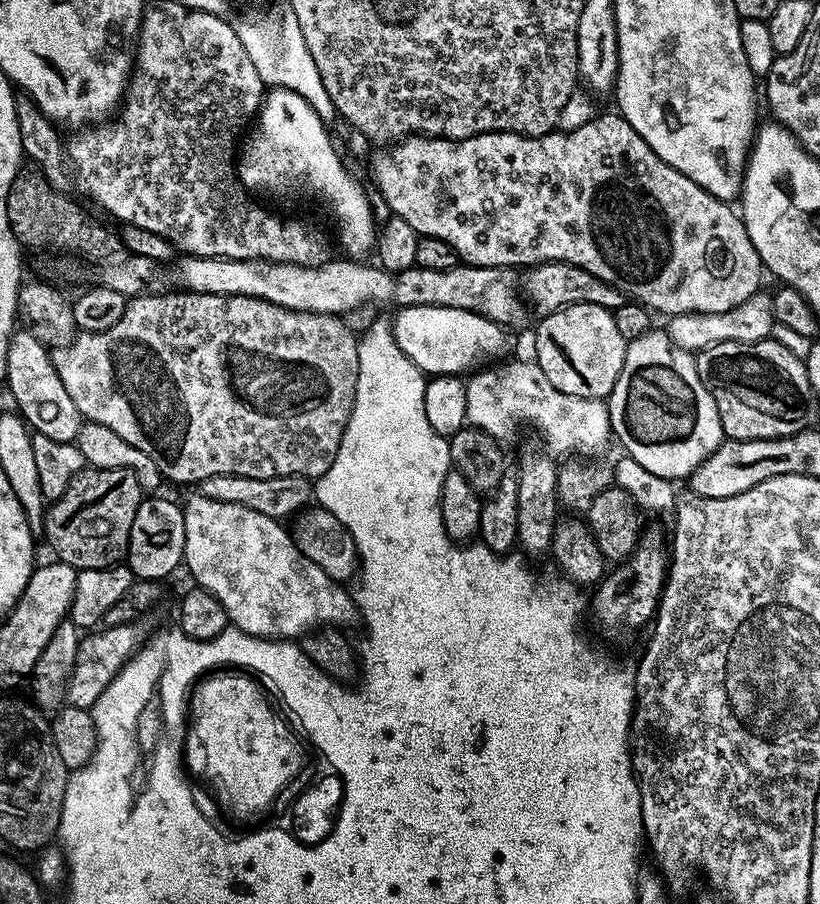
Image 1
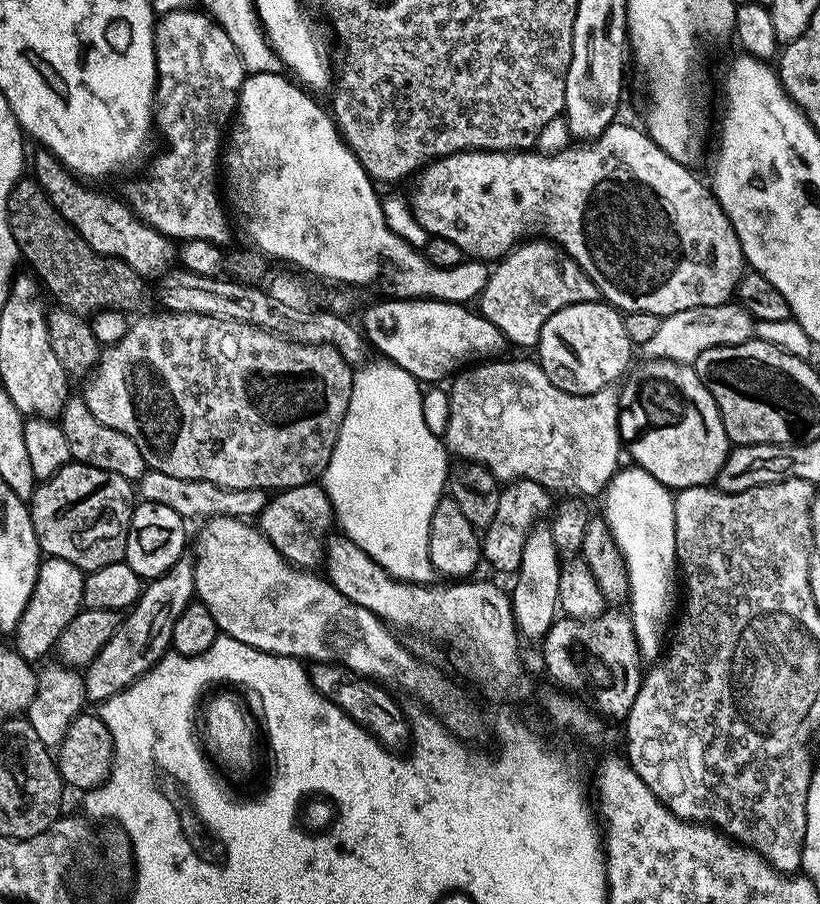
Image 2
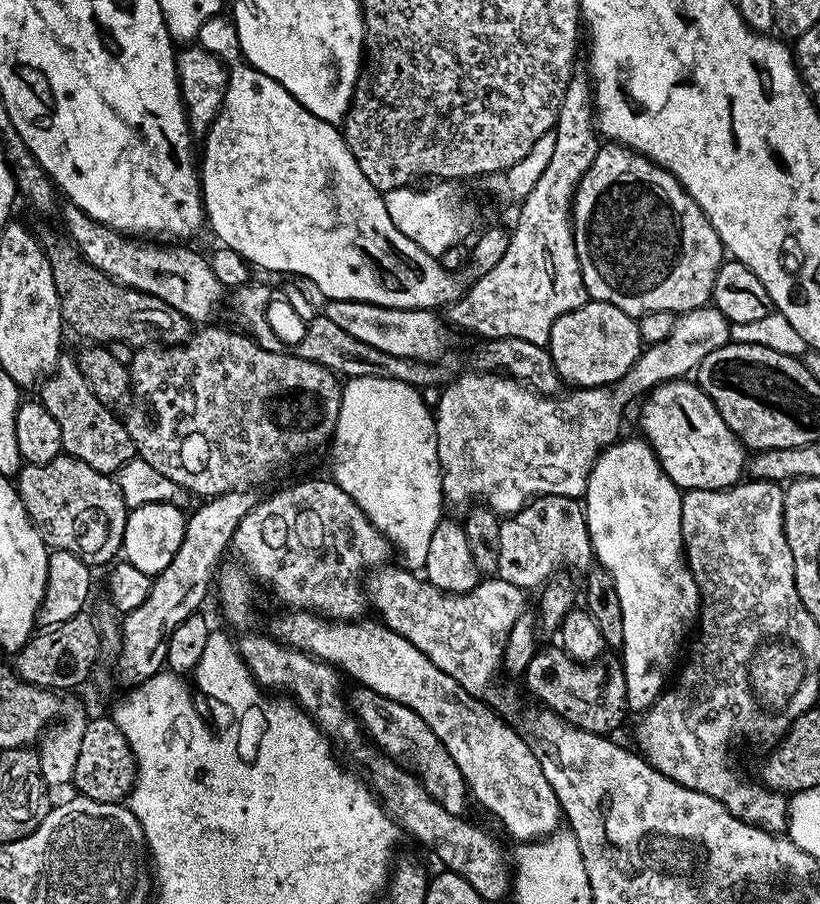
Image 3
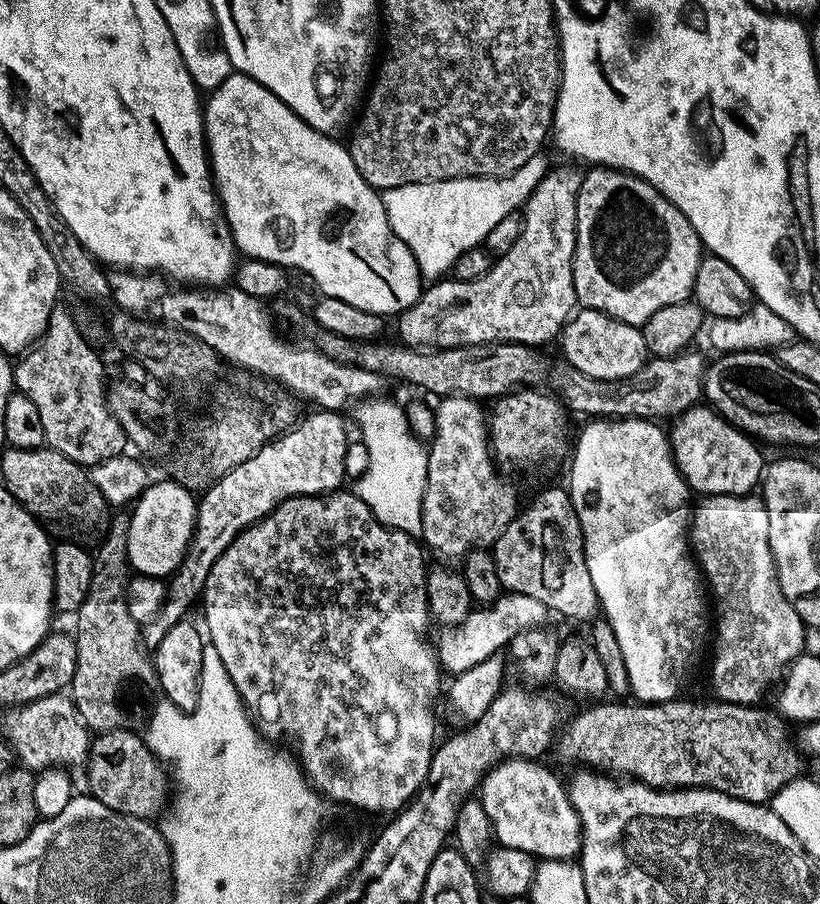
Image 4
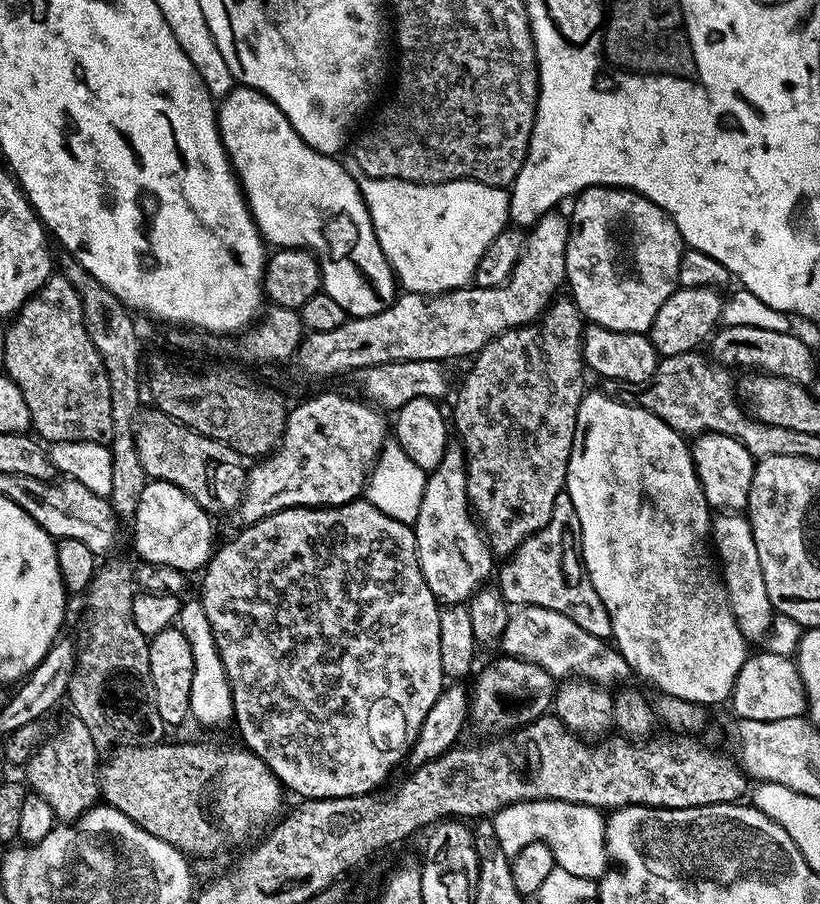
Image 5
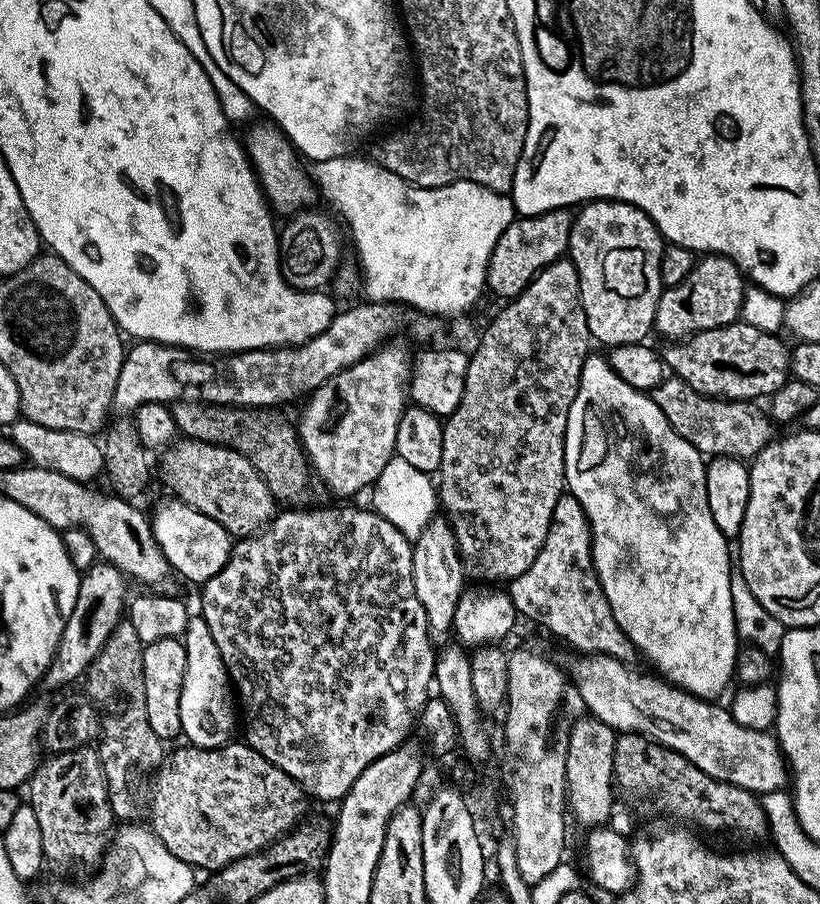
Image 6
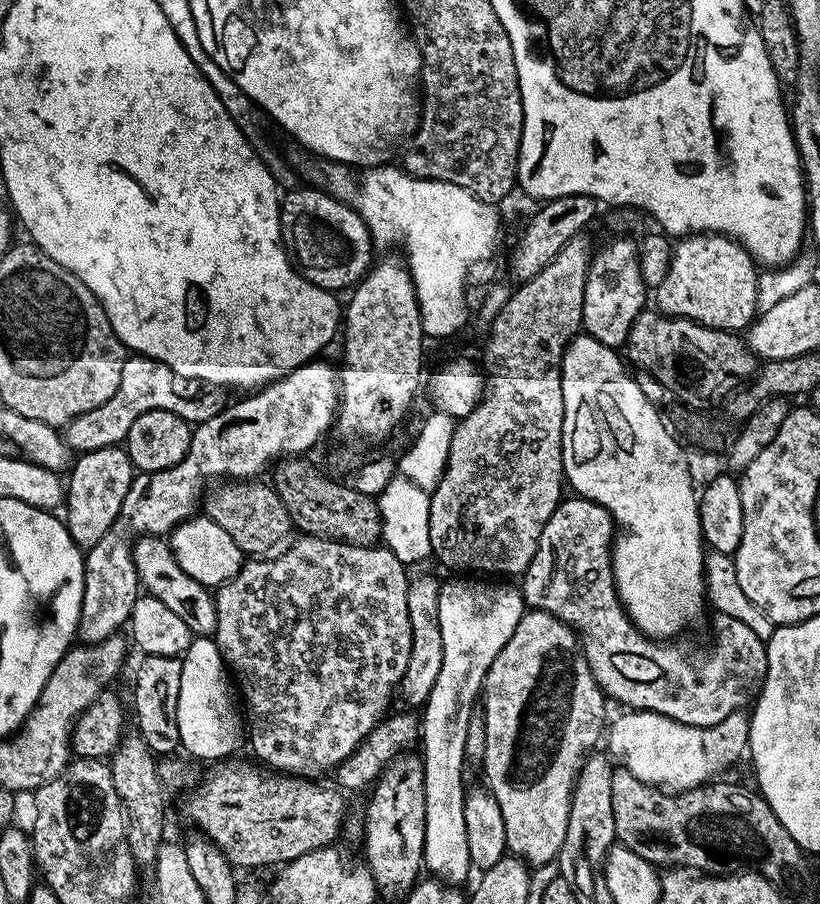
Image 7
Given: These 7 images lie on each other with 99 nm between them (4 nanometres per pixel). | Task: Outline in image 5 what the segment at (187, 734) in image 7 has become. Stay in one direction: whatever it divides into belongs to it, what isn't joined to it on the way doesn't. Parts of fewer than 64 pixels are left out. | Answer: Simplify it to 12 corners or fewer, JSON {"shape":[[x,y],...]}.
{"shape":[[198,598],[178,627],[194,653],[190,716],[216,728],[233,719],[232,687]]}

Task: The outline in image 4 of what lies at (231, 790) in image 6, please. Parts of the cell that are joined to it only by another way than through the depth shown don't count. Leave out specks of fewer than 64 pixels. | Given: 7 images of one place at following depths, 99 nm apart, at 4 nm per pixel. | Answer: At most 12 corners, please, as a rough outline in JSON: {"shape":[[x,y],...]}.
{"shape":[[133,729],[88,745],[87,791],[139,820],[163,813],[169,773]]}

